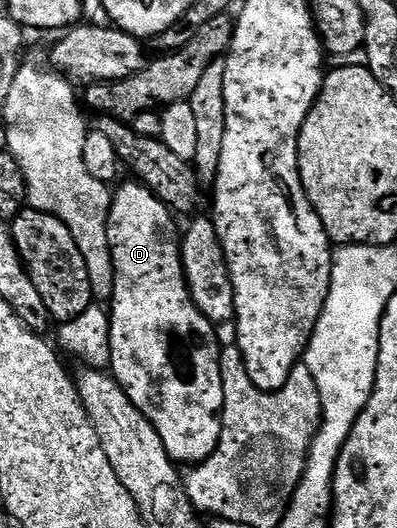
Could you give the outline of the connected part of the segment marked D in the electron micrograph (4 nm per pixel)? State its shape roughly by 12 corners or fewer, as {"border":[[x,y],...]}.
{"border":[[121,182],[110,374],[170,458],[220,440],[217,328],[173,212]]}

